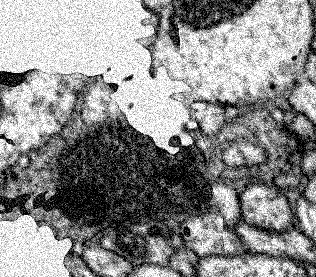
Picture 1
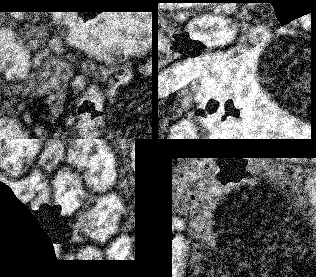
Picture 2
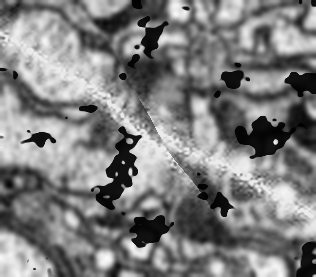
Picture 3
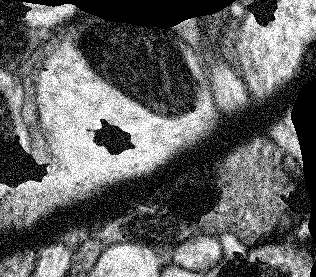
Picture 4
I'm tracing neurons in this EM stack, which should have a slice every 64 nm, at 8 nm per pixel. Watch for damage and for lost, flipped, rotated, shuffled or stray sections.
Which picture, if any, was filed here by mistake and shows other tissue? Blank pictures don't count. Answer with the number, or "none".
3

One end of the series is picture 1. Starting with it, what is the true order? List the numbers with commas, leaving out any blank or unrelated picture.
1, 2, 4

